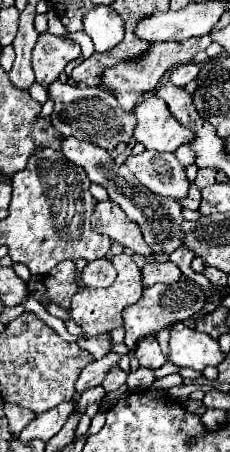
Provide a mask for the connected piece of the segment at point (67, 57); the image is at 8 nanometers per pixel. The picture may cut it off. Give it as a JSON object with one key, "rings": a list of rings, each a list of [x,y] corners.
{"rings":[[[44,32],[38,36],[38,42],[32,50],[32,68],[36,74],[36,82],[44,88],[58,78],[58,74],[66,68],[70,60],[80,56],[80,46],[70,38],[52,36]]]}

